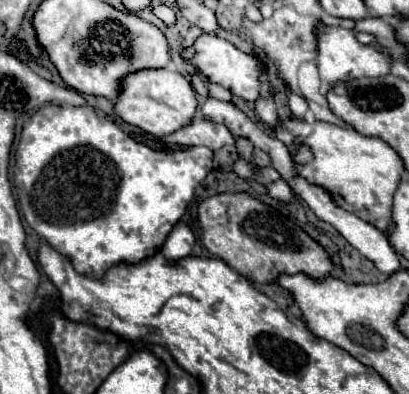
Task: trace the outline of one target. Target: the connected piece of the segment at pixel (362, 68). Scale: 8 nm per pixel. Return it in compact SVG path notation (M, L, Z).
M320 25L318 37L318 69L322 77L322 95L330 89L334 81L346 81L356 77L380 77L390 71L390 55L374 49L372 45L362 45L356 39L354 29L346 29L342 25Z

